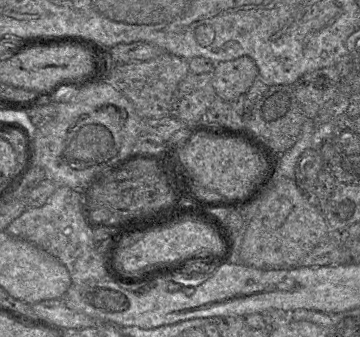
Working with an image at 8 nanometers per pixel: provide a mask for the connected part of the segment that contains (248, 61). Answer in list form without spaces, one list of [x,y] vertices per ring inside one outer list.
[[[248,56],[215,64],[213,87],[217,98],[231,102],[246,94],[254,80],[259,78],[255,62]]]

